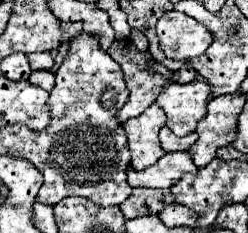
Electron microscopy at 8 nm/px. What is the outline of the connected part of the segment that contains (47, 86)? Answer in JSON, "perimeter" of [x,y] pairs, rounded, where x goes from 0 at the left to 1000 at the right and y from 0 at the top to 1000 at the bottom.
{"perimeter":[[[141,300],[141,309],[125,309],[117,352],[173,378],[173,386],[206,386],[214,378],[214,335],[222,326],[198,300]]]}

